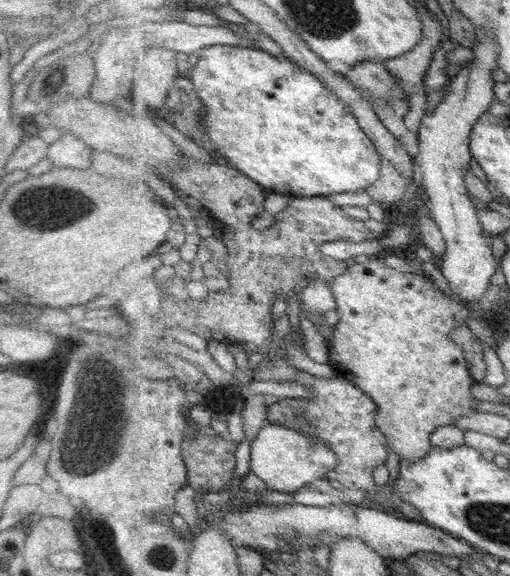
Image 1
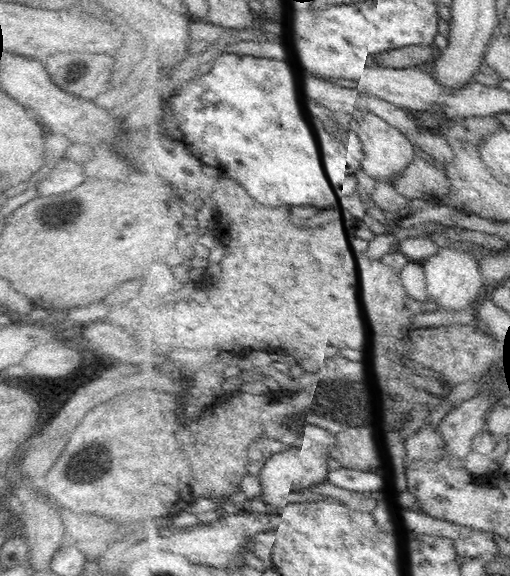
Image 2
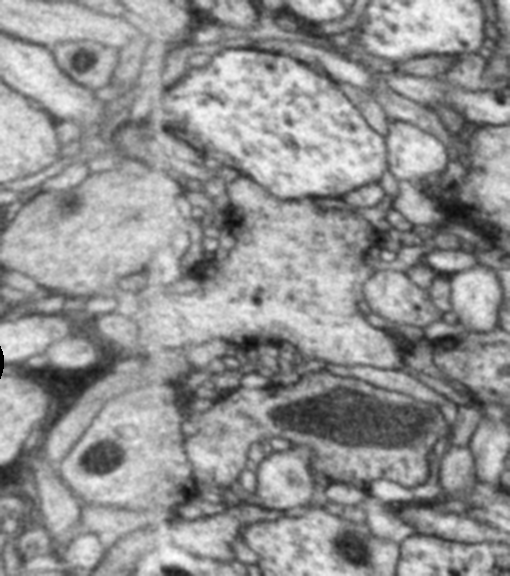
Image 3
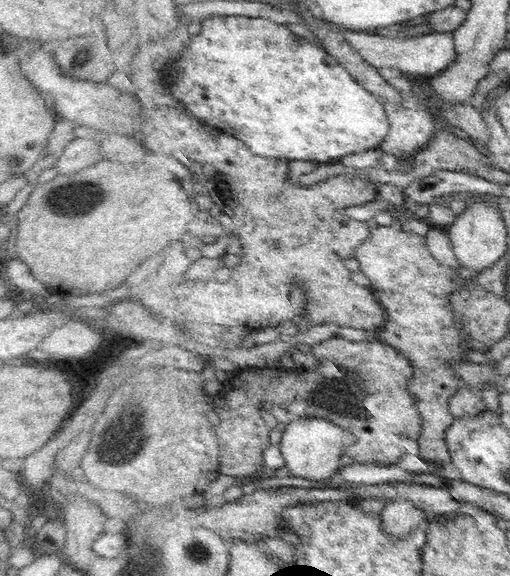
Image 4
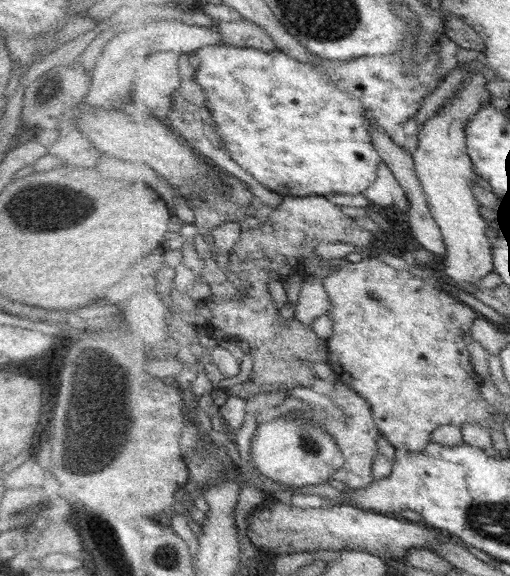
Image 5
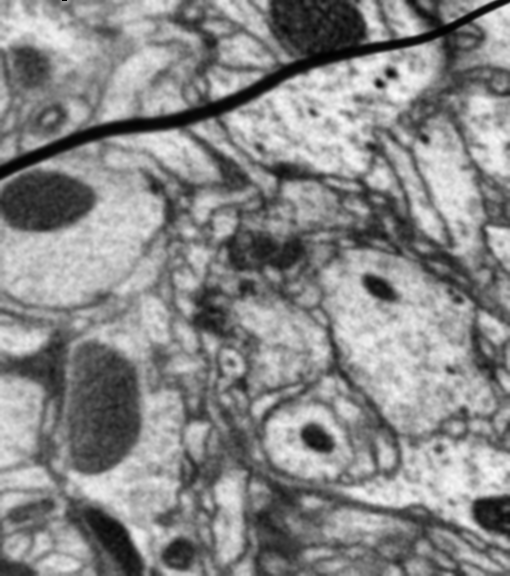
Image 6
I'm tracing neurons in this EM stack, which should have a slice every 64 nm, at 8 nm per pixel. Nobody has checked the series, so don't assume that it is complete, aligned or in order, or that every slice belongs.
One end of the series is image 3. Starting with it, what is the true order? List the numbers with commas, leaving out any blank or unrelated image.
3, 2, 4, 1, 5, 6

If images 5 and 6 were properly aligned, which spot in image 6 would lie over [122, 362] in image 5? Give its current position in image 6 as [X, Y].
[126, 361]

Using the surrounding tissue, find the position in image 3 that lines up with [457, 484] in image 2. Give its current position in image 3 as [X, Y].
[489, 493]

